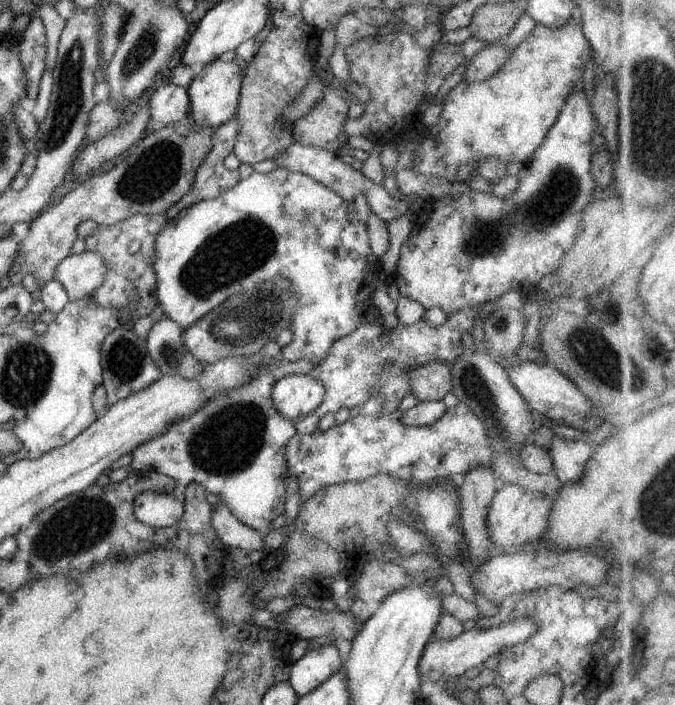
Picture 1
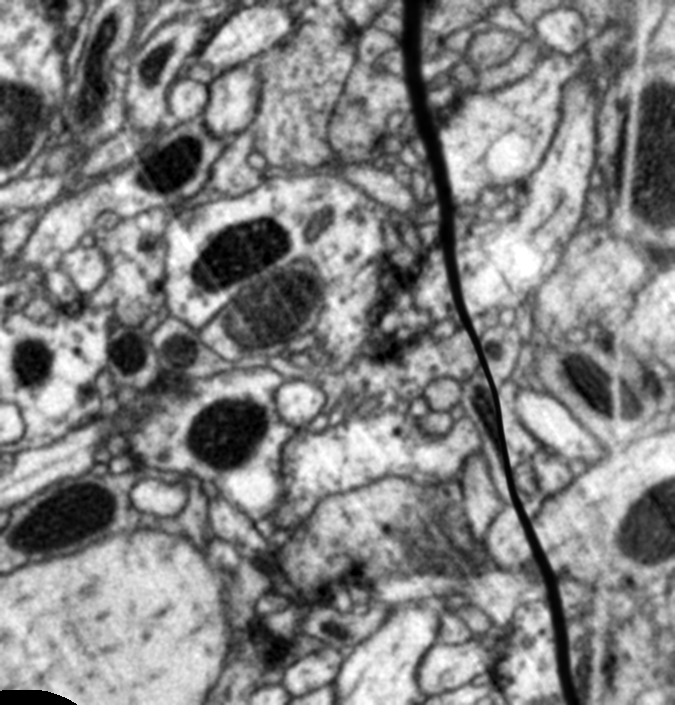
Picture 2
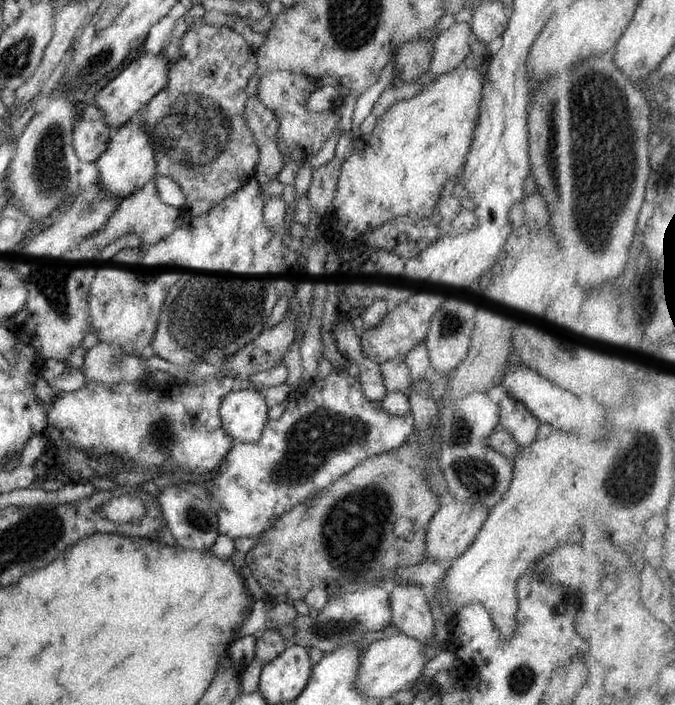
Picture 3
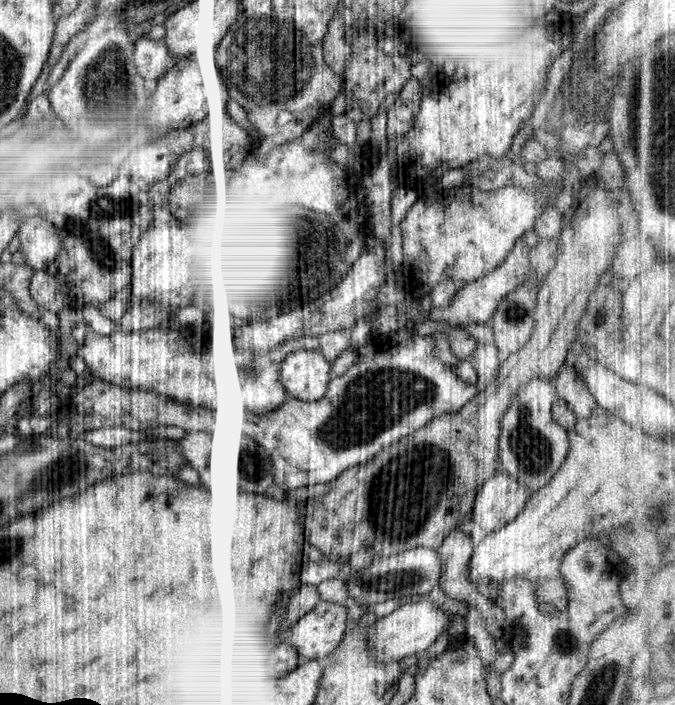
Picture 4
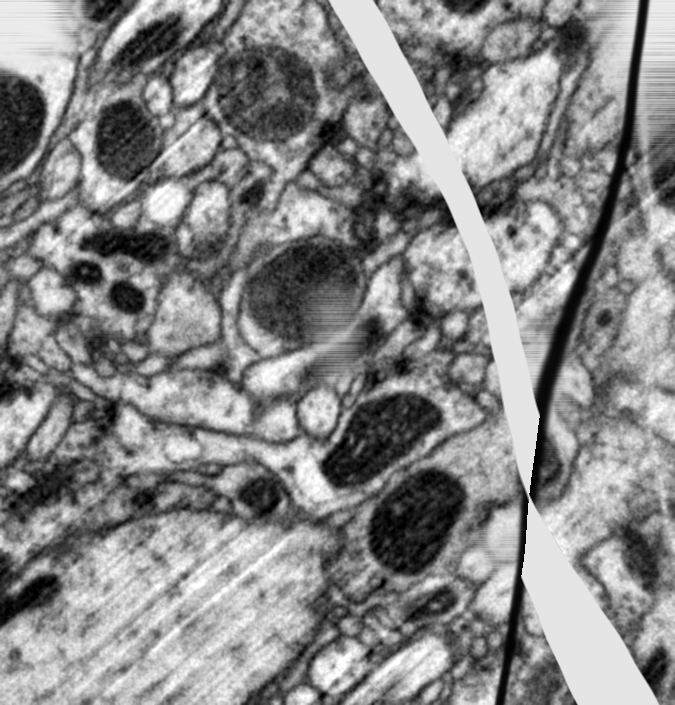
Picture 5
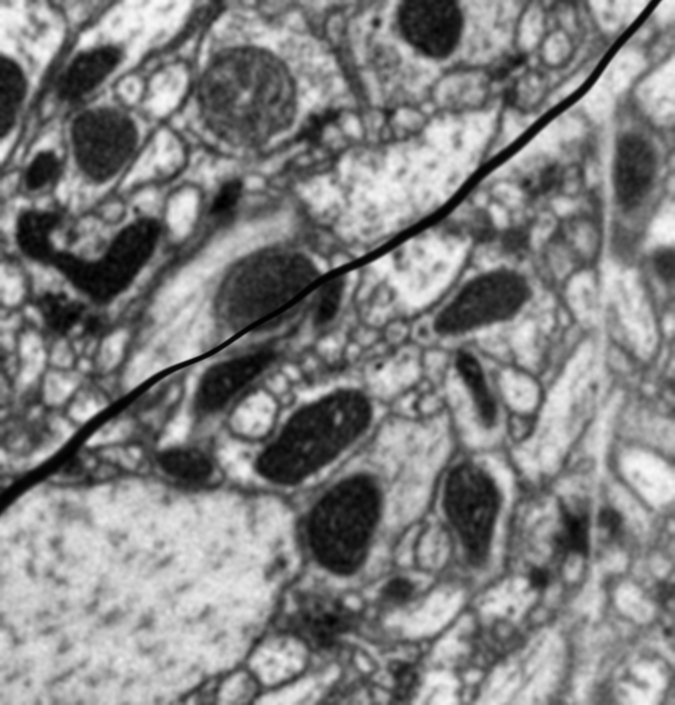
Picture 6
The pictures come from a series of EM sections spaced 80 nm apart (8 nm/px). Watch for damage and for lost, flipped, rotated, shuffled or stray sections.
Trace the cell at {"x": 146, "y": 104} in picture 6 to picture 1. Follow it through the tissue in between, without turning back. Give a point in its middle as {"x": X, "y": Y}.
{"x": 236, "y": 21}

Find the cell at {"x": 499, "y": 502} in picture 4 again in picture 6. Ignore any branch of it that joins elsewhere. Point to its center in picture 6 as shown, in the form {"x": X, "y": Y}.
{"x": 435, "y": 549}

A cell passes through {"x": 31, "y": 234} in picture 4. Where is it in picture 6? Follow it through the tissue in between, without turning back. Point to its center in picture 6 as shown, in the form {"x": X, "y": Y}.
{"x": 10, "y": 285}

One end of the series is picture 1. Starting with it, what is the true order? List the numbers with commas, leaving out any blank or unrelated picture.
1, 2, 3, 4, 5, 6

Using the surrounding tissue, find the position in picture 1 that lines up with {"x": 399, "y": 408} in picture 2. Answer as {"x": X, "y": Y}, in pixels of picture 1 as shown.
{"x": 393, "y": 400}

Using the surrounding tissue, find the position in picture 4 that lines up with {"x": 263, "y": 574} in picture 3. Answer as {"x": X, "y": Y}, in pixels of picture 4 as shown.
{"x": 311, "y": 527}

